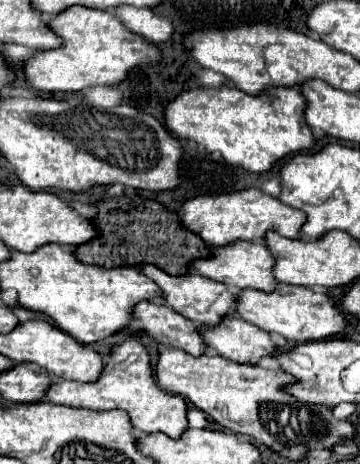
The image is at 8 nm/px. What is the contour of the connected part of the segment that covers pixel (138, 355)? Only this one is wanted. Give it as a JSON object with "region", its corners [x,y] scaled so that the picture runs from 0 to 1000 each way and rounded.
{"region":[[[364,720],[336,741],[319,741],[308,750],[303,767],[286,780],[281,810],[264,823],[225,828],[225,823],[158,815],[147,819],[142,836],[131,836],[125,858],[147,871],[186,871],[186,875],[247,879],[247,884],[308,884],[308,879],[347,884],[375,927],[392,931],[458,931],[475,944],[497,944],[503,931],[519,922],[514,858],[492,849],[469,849],[436,832],[408,754]]]}

